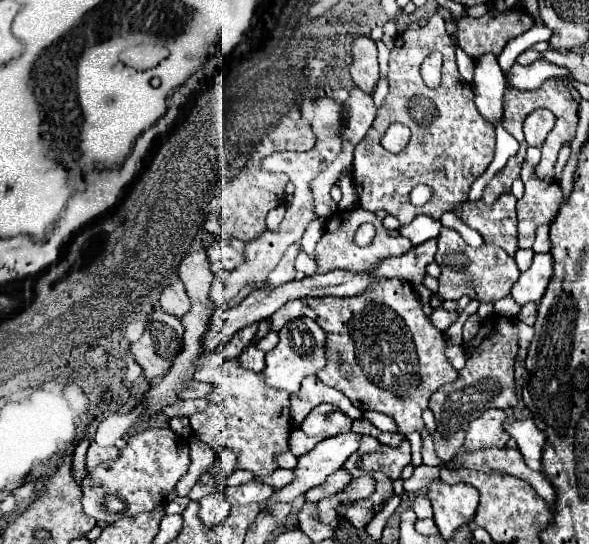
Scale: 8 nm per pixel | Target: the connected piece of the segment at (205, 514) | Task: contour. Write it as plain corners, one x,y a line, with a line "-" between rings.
210,493
206,497
200,499
200,519
204,521
204,525
212,527
218,525
220,521
224,521
230,513
230,503
220,495
220,493

